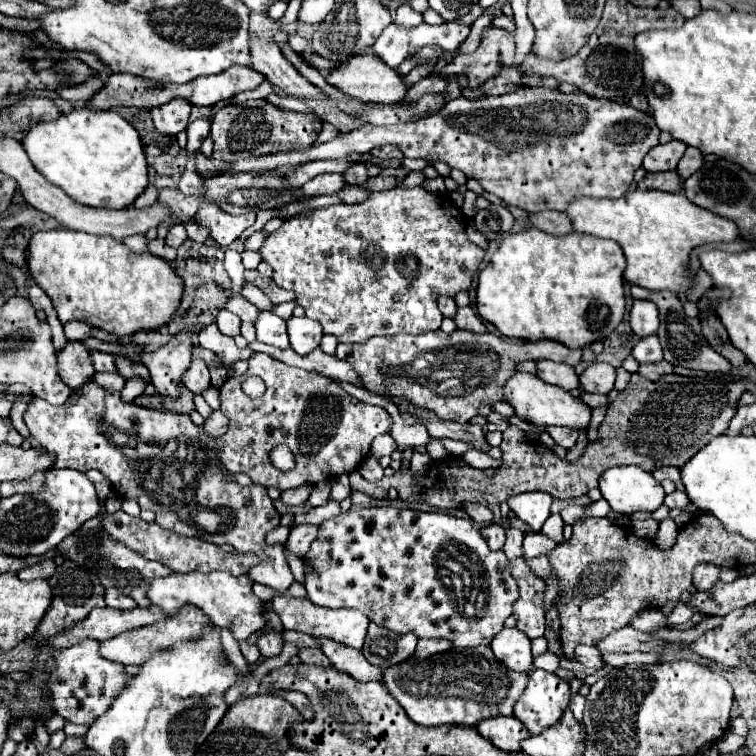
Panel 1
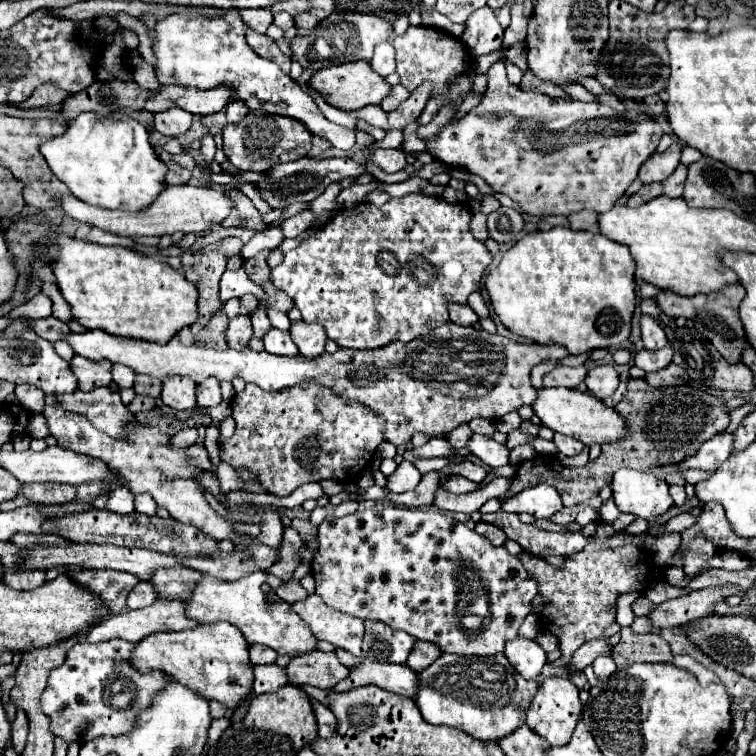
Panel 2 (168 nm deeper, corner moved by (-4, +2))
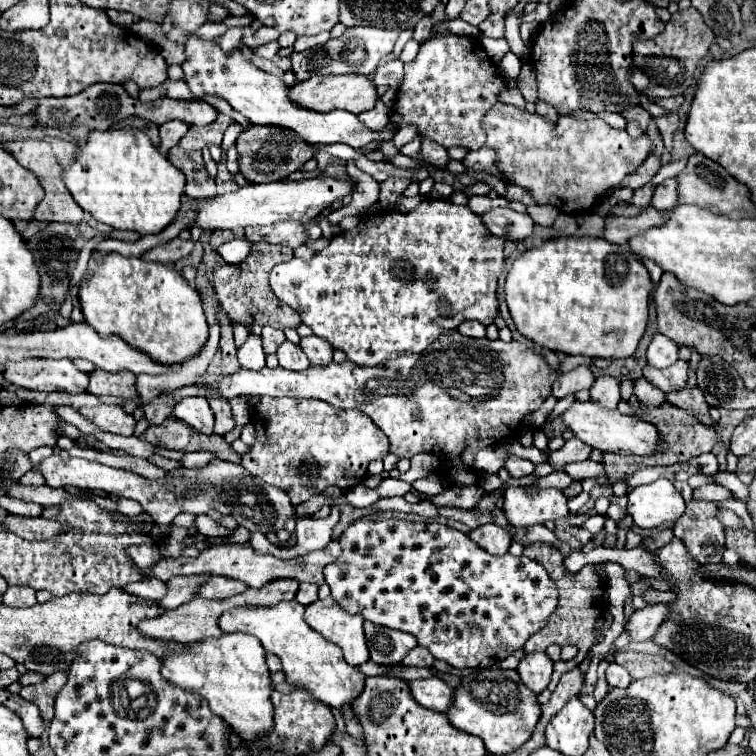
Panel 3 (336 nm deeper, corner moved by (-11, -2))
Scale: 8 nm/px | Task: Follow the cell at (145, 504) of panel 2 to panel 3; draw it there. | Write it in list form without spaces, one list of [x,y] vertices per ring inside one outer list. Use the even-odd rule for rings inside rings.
[[[55,454],[43,459],[37,465],[37,471],[45,477],[46,485],[51,488],[73,485],[73,487],[89,489],[89,491],[103,489],[105,493],[111,493],[117,497],[135,499],[141,503],[143,511],[149,513],[153,517],[153,521],[159,525],[171,525],[173,517],[181,511],[199,515],[199,513],[207,513],[209,509],[215,507],[223,515],[235,515],[237,523],[247,527],[249,531],[261,531],[263,535],[267,535],[269,531],[271,533],[279,531],[283,527],[285,519],[295,513],[295,509],[283,489],[265,483],[261,477],[251,475],[241,465],[221,461],[221,459],[211,461],[203,469],[185,469],[185,467],[175,469],[165,479],[157,479],[157,481],[149,481],[131,471],[107,467],[97,461],[87,461],[87,459],[79,459],[79,457],[69,457],[68,461],[63,461],[60,455]],[[213,477],[217,477],[217,485],[213,481]],[[255,505],[259,507],[259,517],[253,517],[255,513],[249,511]]]

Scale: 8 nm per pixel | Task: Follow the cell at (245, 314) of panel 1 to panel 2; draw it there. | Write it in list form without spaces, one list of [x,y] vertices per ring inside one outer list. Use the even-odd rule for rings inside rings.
[[[256,309],[256,311],[252,311],[252,313],[250,313],[250,319],[252,319],[254,335],[256,335],[258,339],[262,339],[262,337],[264,337],[264,333],[268,333],[268,329],[272,329],[272,325],[270,325],[270,319],[268,319],[266,311],[260,311],[260,309]]]

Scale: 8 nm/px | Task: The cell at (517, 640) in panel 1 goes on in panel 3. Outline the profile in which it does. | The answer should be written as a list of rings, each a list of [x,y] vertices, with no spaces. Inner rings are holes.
[[[533,651],[527,653],[517,667],[517,673],[521,675],[521,681],[533,691],[533,693],[541,693],[547,689],[549,681],[551,681],[551,673],[553,673],[553,661],[547,657],[547,653],[541,651]]]

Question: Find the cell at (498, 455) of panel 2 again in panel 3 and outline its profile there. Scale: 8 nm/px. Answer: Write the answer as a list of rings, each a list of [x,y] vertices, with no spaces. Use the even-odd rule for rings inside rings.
[[[509,455],[509,457],[505,459],[503,467],[505,467],[505,469],[509,471],[509,475],[511,475],[511,477],[515,477],[515,479],[525,477],[525,475],[531,475],[531,473],[533,473],[533,469],[535,469],[535,465],[533,465],[531,461],[521,459],[521,457],[515,457],[515,455]]]

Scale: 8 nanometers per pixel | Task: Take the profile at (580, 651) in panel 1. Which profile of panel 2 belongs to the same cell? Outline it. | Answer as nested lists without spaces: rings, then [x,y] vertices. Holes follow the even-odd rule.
[[[602,655],[602,657],[598,657],[598,659],[592,663],[592,669],[594,669],[596,677],[604,679],[604,677],[610,677],[610,675],[616,671],[616,663],[612,661],[610,655]]]

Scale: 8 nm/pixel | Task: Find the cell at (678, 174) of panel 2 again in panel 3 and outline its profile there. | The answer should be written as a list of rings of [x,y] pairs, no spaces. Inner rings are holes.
[[[677,179],[663,181],[655,189],[655,195],[653,195],[651,205],[655,209],[659,209],[659,211],[665,211],[665,209],[673,209],[677,203],[679,203],[679,197],[677,197]]]

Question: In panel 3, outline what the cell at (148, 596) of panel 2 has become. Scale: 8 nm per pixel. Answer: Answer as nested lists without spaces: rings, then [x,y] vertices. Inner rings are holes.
[[[173,577],[167,581],[167,591],[165,597],[159,601],[161,609],[175,609],[183,605],[183,601],[191,601],[195,595],[195,585],[199,585],[203,577]]]

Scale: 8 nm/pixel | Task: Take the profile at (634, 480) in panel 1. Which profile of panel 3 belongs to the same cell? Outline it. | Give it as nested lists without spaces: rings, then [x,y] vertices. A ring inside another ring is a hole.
[[[667,479],[639,485],[627,493],[627,511],[641,529],[653,529],[677,521],[685,513],[685,501]]]

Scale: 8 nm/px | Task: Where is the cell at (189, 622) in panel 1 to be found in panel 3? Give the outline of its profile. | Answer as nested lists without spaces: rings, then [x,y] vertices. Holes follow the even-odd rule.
[[[227,633],[219,639],[185,643],[177,651],[161,657],[161,677],[169,683],[203,697],[211,711],[217,713],[245,741],[263,735],[273,725],[273,705],[269,695],[271,673],[265,663],[265,649],[251,635]]]

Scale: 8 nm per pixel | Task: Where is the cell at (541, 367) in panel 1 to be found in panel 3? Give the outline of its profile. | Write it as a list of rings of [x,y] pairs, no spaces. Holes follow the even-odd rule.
[[[577,367],[569,373],[561,373],[555,381],[553,381],[553,395],[557,399],[563,399],[571,393],[577,393],[581,389],[589,389],[593,385],[595,377],[589,371],[589,367]]]

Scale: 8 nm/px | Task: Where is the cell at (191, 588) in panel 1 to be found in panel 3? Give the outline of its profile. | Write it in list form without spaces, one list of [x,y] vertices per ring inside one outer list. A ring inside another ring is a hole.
[[[281,601],[269,607],[235,607],[225,611],[219,617],[219,627],[223,633],[249,633],[257,637],[265,651],[275,653],[287,675],[287,681],[301,685],[303,689],[311,691],[315,699],[321,703],[341,709],[345,703],[351,703],[361,691],[365,683],[365,675],[345,663],[341,649],[335,643],[329,643],[321,633],[313,631],[303,619],[305,607],[297,601]]]

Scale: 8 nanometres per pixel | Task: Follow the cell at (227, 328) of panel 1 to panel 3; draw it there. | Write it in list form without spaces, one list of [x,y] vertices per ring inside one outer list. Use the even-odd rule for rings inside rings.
[[[251,333],[247,337],[247,341],[239,347],[239,363],[241,363],[241,367],[247,367],[247,369],[265,367],[265,353],[263,353],[259,335]]]

